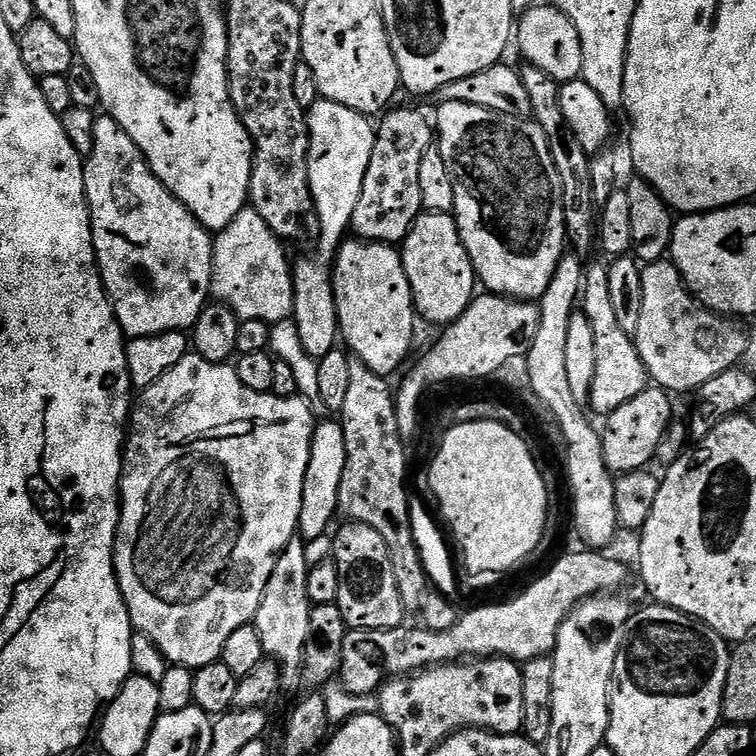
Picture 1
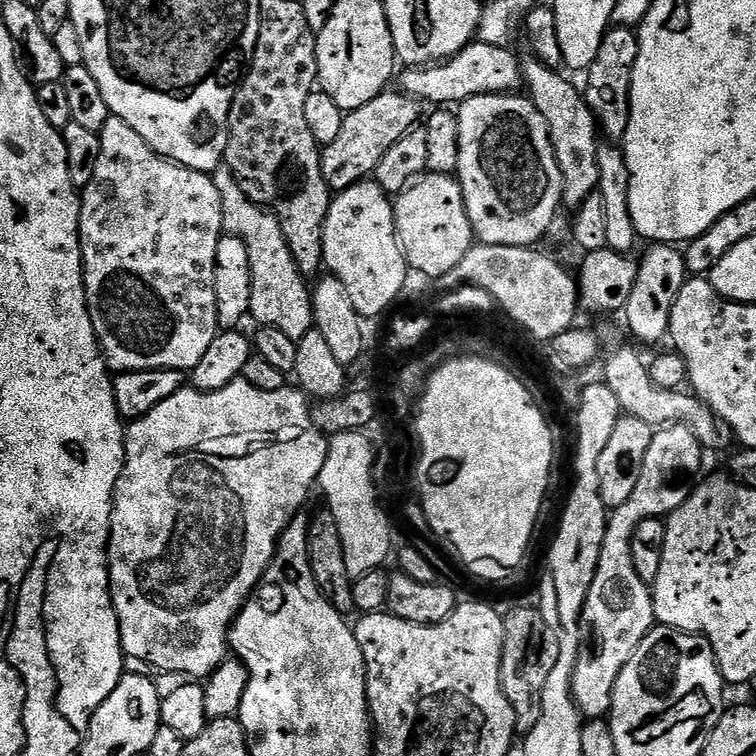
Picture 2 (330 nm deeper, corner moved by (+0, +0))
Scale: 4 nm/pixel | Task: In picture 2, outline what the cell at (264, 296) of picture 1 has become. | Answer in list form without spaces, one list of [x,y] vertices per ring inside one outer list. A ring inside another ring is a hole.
[[[227,166],[216,169],[214,179],[218,186],[218,194],[222,198],[222,214],[224,215],[224,232],[229,236],[242,238],[246,242],[246,254],[250,254],[250,274],[252,275],[252,297],[250,298],[251,319],[257,325],[274,330],[282,330],[289,338],[297,342],[307,332],[313,331],[312,297],[305,277],[301,276],[298,266],[294,266],[294,258],[288,249],[286,238],[282,234],[282,226],[267,208],[255,204],[238,186],[232,172]]]

